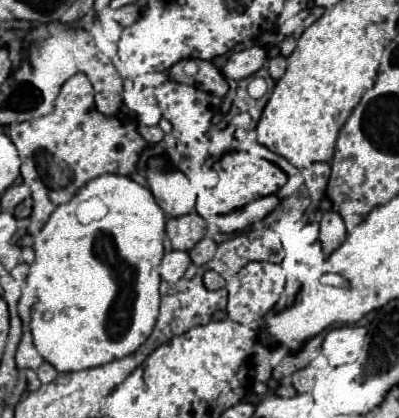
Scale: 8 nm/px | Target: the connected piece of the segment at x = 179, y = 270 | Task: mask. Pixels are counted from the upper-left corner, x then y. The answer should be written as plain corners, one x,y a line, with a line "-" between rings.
171,251
161,259
159,275
167,283
175,283
185,275
189,263
191,263
191,259
189,259
187,251

